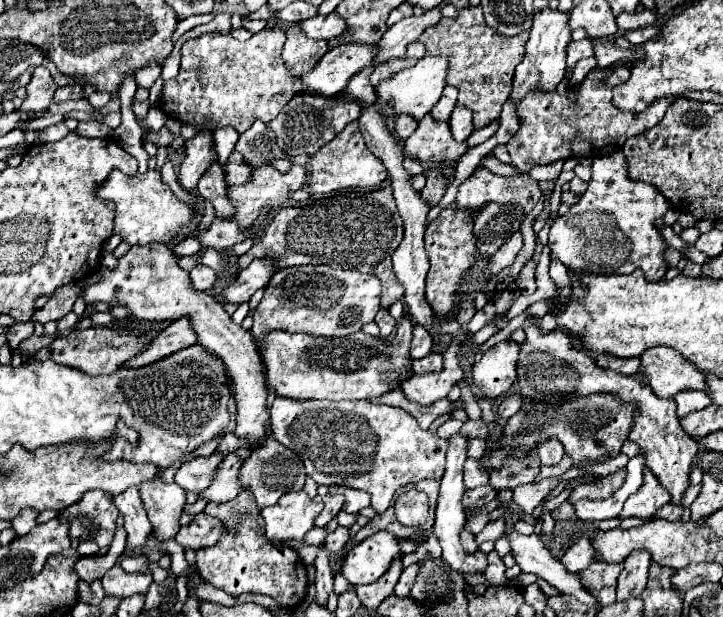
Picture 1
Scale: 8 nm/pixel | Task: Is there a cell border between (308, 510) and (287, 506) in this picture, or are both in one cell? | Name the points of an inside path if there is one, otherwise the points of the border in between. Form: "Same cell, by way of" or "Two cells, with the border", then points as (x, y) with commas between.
Same cell, by way of (304, 519)

